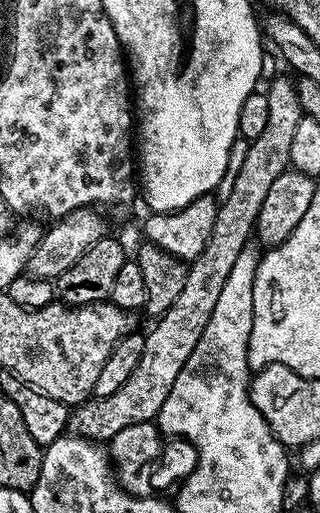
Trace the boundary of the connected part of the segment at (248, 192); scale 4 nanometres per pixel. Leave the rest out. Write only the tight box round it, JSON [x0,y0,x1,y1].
[68,76,301,442]

